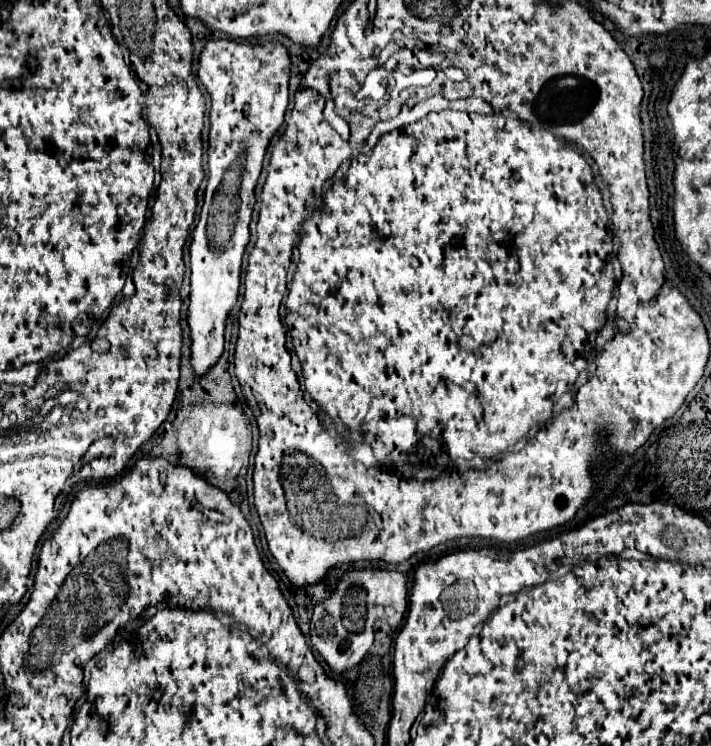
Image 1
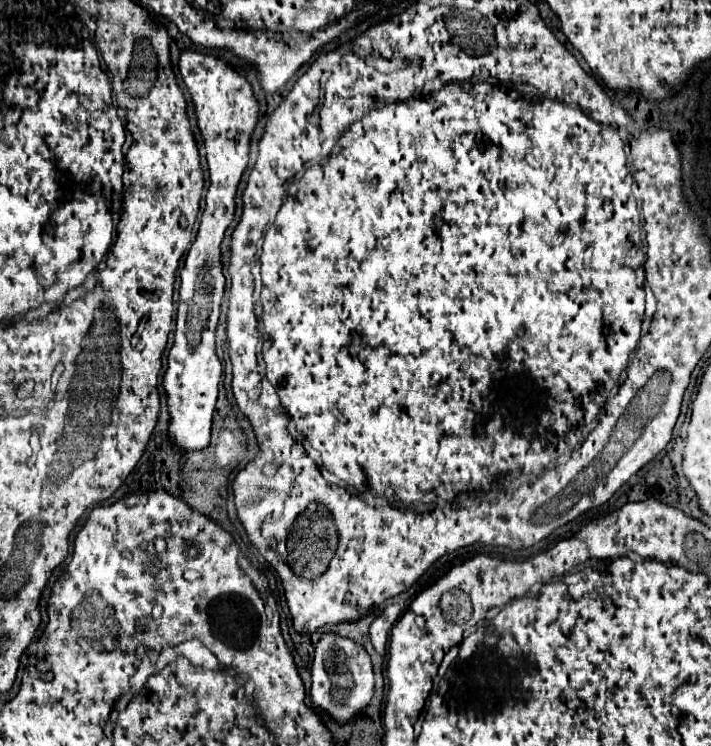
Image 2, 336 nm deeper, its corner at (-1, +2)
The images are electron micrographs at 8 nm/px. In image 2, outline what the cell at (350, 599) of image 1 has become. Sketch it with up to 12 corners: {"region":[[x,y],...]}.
{"region":[[325,633],[315,647],[313,705],[345,725],[375,693],[367,651]]}

